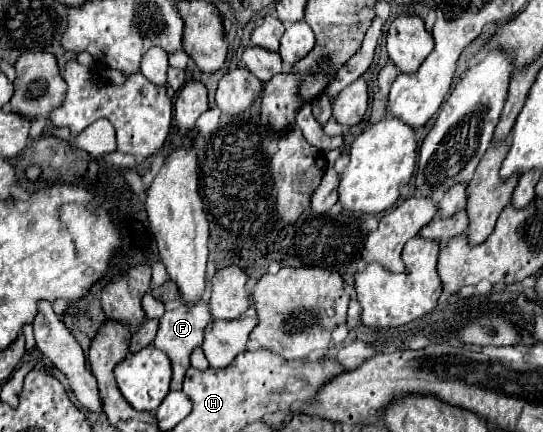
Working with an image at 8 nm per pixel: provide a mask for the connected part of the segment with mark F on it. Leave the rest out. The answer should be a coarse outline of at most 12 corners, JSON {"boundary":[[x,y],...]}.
{"boundary":[[167,304],[155,346],[173,366],[181,390],[189,354],[203,342],[209,306]]}

